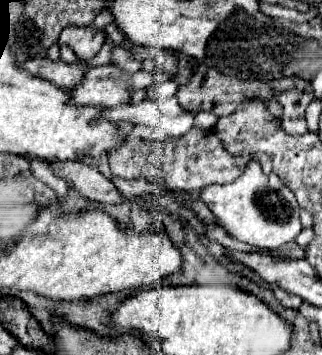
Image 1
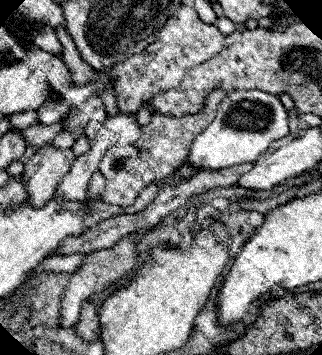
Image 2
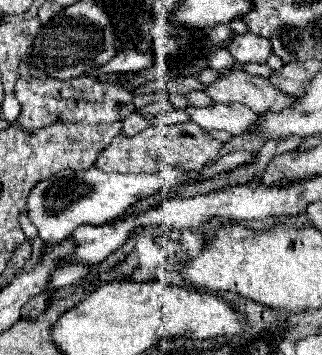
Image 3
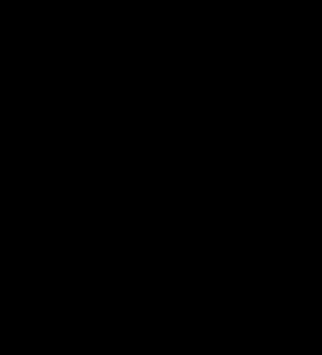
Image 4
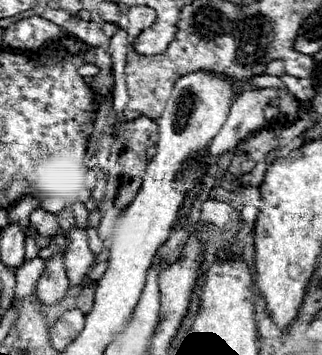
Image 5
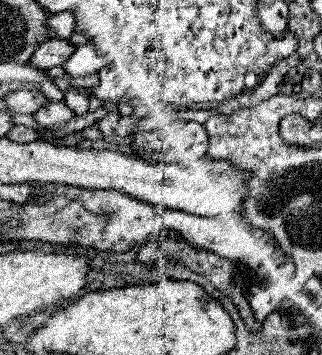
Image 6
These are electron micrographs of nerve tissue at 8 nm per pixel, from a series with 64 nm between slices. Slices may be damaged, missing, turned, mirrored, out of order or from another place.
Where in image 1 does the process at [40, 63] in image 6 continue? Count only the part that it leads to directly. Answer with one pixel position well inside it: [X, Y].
[86, 42]

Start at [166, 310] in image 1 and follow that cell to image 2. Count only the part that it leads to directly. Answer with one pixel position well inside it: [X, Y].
[304, 241]

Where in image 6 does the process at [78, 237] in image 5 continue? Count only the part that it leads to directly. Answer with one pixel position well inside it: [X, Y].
[57, 114]

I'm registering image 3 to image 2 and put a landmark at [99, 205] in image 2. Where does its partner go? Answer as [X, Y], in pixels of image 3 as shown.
[222, 150]

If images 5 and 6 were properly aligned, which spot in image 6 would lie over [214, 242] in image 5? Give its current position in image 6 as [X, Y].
[115, 249]

